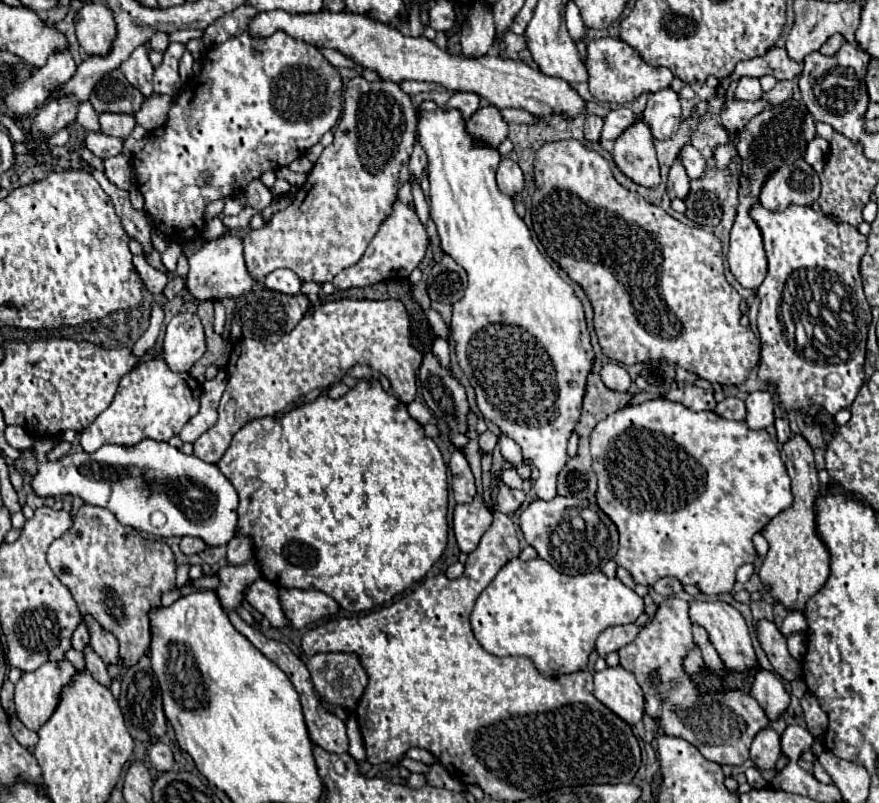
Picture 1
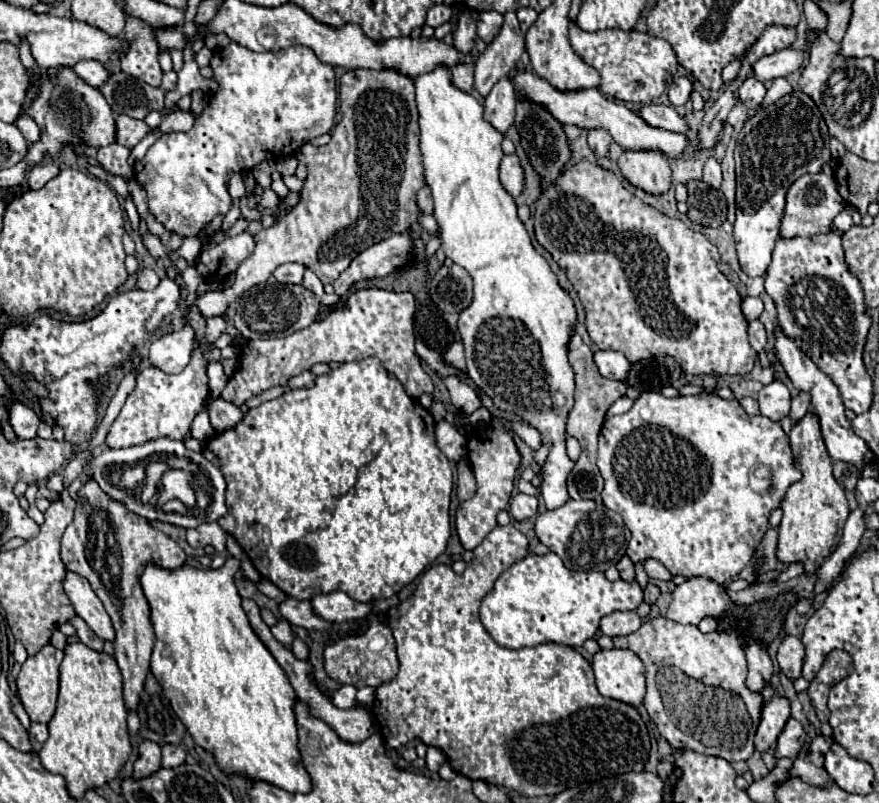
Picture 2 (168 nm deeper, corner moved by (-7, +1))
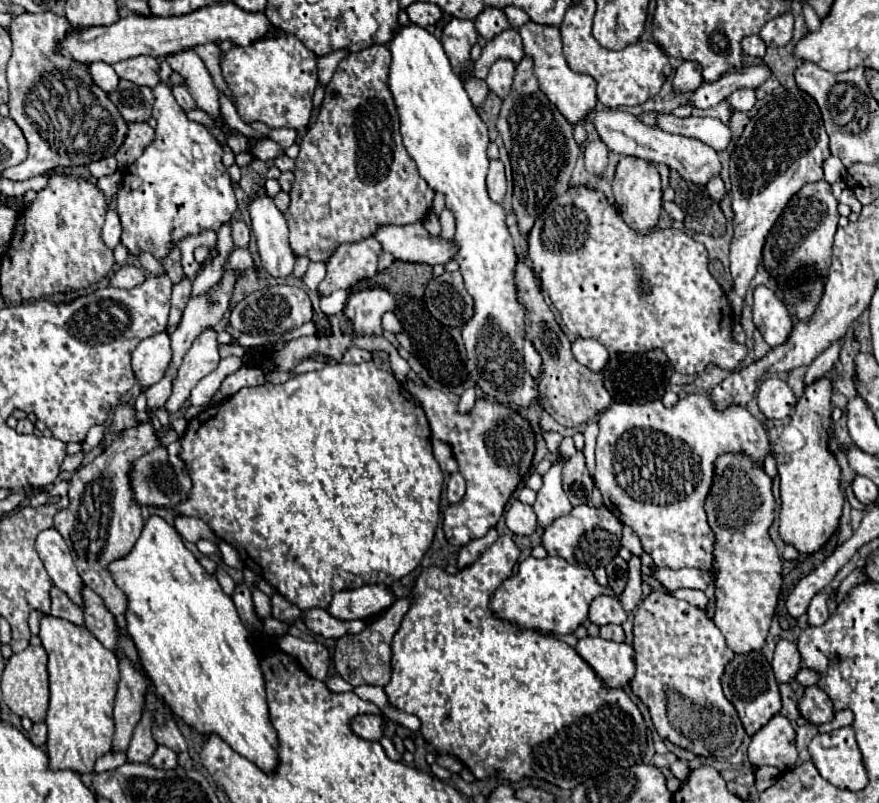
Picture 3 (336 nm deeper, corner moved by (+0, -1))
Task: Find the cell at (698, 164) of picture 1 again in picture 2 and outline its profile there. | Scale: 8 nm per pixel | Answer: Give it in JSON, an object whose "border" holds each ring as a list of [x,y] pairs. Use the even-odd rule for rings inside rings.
{"border":[[[710,157],[710,159],[704,163],[704,171],[702,171],[702,173],[704,173],[702,179],[704,179],[706,185],[710,185],[710,187],[714,187],[714,189],[720,187],[720,183],[722,183],[722,171],[720,171],[720,163],[718,163],[714,157]]]}

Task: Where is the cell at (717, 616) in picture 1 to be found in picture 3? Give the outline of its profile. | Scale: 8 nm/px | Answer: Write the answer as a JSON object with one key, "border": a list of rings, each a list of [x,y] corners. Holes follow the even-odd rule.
{"border":[[[653,567],[651,575],[663,583],[663,587],[667,591],[675,591],[681,587],[689,587],[689,589],[705,589],[709,585],[709,575],[705,571],[699,569],[689,569],[689,567],[681,567],[681,569],[669,569],[669,567]]]}

